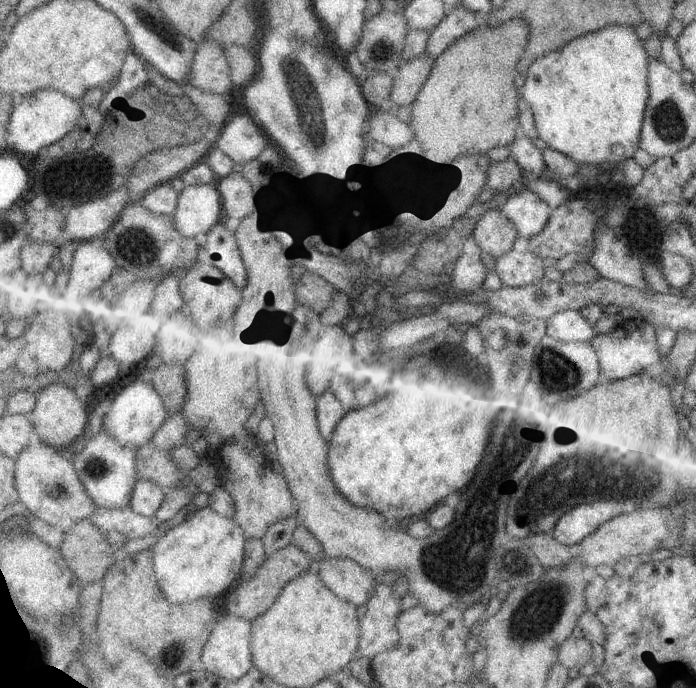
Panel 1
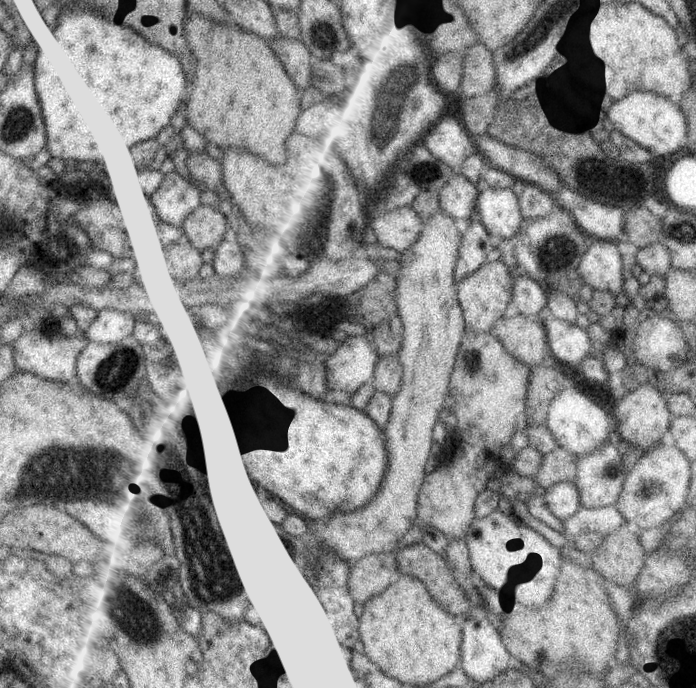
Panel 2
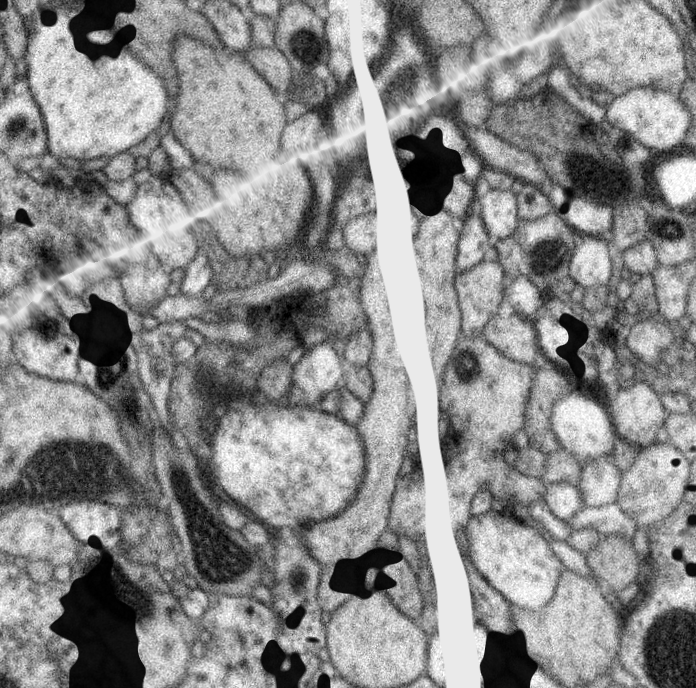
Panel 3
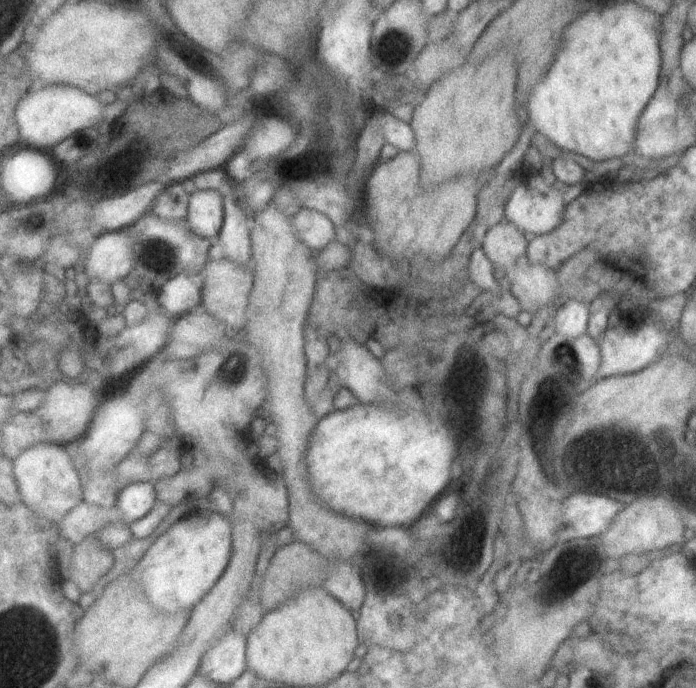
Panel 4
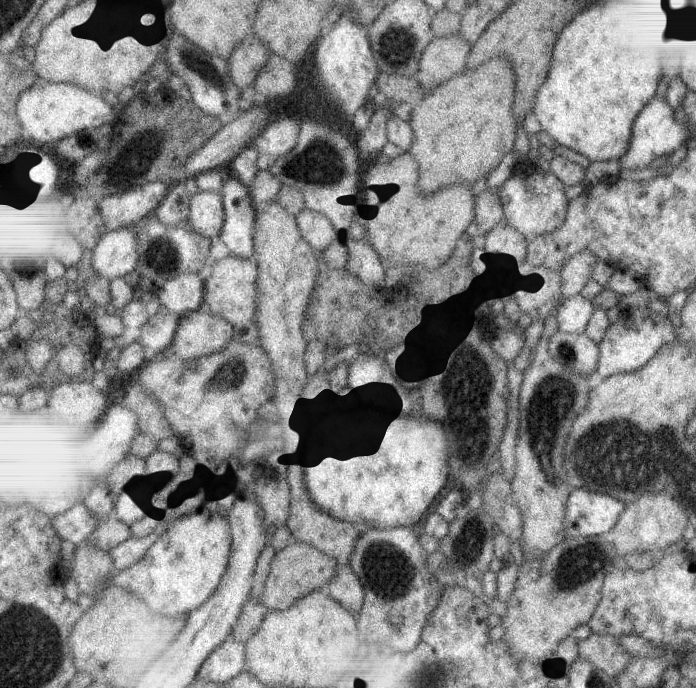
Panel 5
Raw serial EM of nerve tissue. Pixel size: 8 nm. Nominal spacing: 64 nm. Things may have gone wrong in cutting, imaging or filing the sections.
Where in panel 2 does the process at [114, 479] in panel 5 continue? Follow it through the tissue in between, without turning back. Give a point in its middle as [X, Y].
[558, 465]

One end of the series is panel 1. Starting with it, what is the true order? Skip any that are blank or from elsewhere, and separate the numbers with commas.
1, 2, 3, 4, 5

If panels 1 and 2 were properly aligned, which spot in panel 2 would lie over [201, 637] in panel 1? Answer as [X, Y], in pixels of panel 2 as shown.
[511, 636]

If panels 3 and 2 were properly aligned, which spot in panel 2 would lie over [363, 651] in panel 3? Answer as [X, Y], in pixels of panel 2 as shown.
[396, 644]

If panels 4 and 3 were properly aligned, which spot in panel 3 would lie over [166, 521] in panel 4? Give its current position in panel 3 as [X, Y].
[534, 522]

